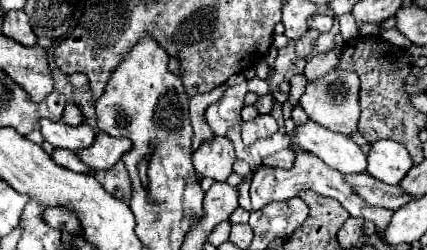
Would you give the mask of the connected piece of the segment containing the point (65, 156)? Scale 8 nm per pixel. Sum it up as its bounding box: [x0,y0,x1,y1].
[51,148,95,174]

